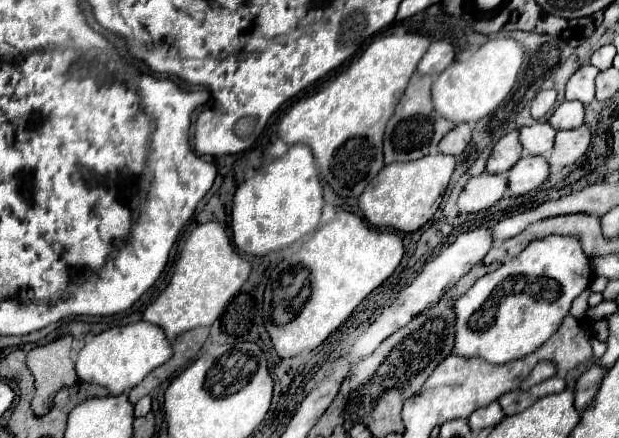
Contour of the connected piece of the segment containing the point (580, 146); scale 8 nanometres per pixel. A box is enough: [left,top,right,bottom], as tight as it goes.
[547,123,591,173]

